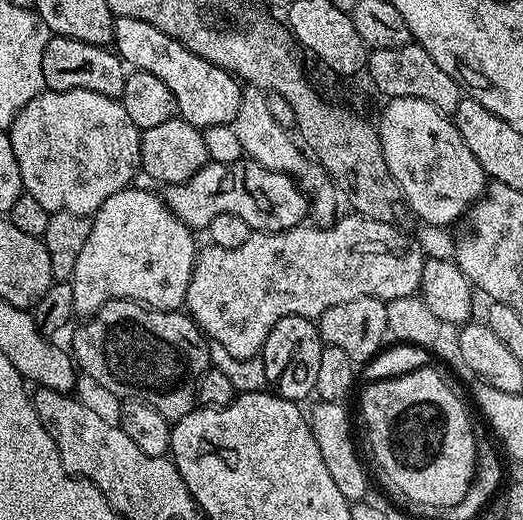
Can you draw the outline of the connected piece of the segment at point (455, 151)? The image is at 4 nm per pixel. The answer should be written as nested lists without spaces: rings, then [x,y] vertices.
[[[420,98],[387,99],[385,103],[382,117],[376,120],[380,146],[384,150],[384,162],[388,162],[388,170],[392,170],[392,178],[396,178],[411,213],[419,216],[422,224],[450,226],[453,220],[461,216],[463,219],[486,191],[488,177],[480,162],[476,162],[472,150],[464,146],[464,138],[460,138],[460,130],[456,130],[453,119],[436,110],[432,102]]]

